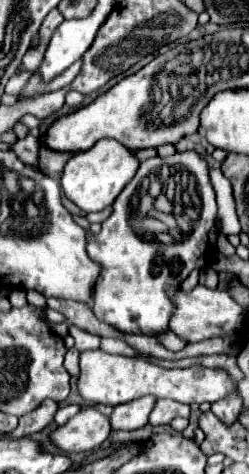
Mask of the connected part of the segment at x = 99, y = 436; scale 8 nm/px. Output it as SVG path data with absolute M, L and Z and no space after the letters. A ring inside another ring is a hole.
M84 408L64 426L58 426L50 438L62 452L90 452L110 436L110 430L108 416L96 408Z

